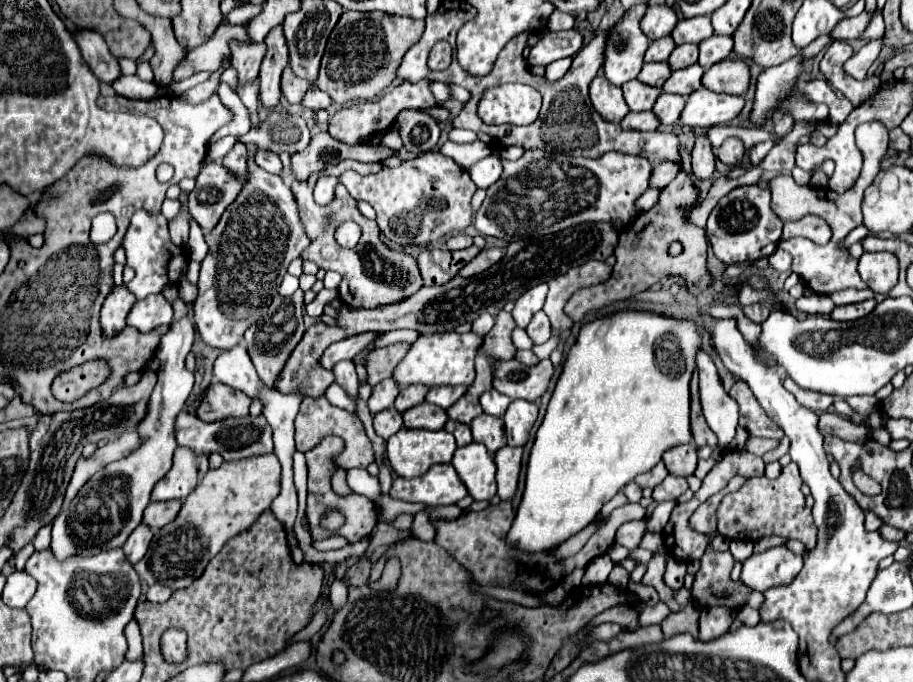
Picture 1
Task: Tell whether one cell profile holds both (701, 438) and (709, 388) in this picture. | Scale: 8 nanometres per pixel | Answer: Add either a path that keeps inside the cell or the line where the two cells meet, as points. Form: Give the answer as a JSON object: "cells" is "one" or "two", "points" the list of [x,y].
{"cells":"two","points":[[696,370],[699,372],[699,397],[702,405],[702,414],[712,432],[718,437],[719,444],[717,447]]}

